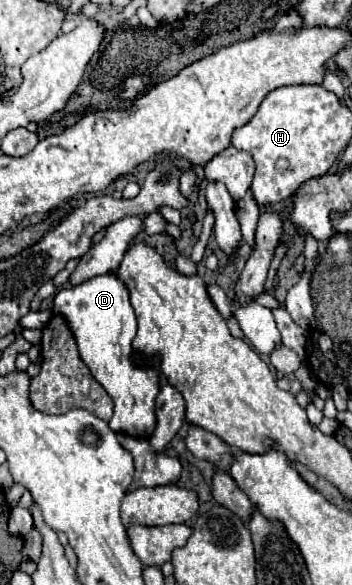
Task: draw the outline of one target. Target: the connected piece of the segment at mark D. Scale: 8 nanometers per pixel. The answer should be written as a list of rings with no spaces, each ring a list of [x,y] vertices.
[[[104,274],[80,286],[64,288],[54,298],[54,314],[66,320],[76,338],[82,362],[114,400],[114,416],[108,422],[110,428],[134,438],[150,436],[156,426],[154,398],[160,390],[160,374],[156,364],[150,362],[146,366],[136,366],[132,360],[136,320],[126,286],[114,274]]]

